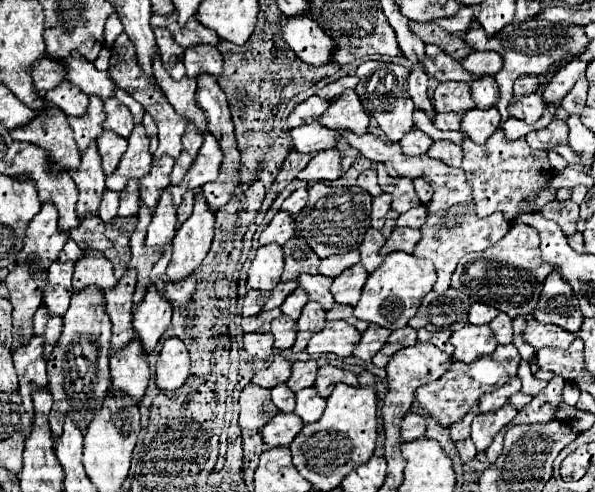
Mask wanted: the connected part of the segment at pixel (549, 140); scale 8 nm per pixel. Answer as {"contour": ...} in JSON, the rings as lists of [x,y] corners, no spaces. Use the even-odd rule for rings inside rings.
{"contour":[[[553,120],[547,128],[537,130],[537,132],[529,132],[527,134],[527,142],[533,148],[541,148],[541,150],[551,150],[559,144],[567,144],[567,124],[563,120]]]}

